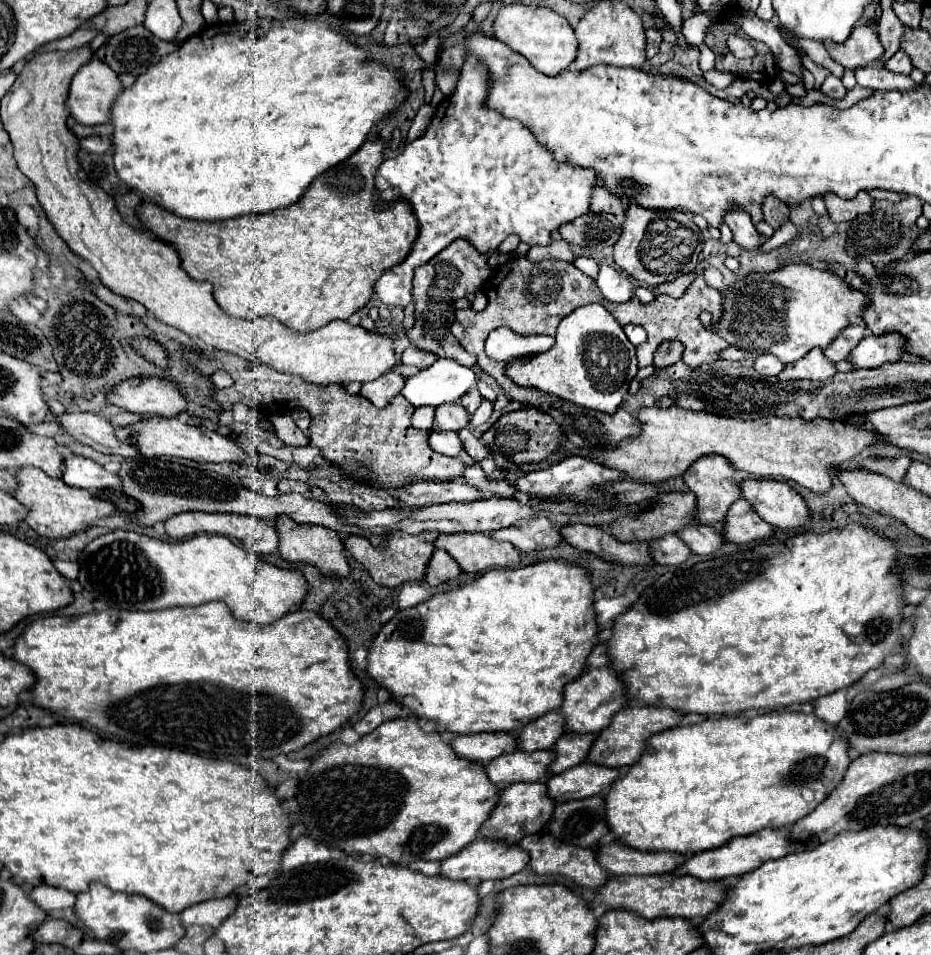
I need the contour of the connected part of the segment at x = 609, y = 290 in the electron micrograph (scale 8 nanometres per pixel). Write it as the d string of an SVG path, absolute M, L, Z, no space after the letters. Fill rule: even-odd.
M605 263L599 265L599 275L595 281L607 301L623 303L623 301L627 301L627 297L633 295L633 285L631 285L629 277Z

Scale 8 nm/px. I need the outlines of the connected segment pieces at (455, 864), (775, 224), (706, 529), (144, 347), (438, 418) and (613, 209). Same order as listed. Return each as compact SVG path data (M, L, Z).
M477 839L471 845L467 845L465 849L461 849L459 853L443 859L439 877L451 879L451 881L465 881L465 883L479 885L485 879L497 881L497 879L511 877L511 875L519 873L525 867L527 867L527 855L523 855L523 851L519 851L519 845L509 845L509 843L503 843L503 841Z
M765 199L763 215L773 229L779 229L785 221L789 221L789 207L779 203L779 199Z
M723 523L715 525L699 525L699 527L685 527L677 533L693 553L697 555L713 555L725 543L723 537Z
M135 339L133 345L141 351L141 355L145 359L149 359L151 363L157 363L161 367L167 365L167 357L169 353L165 351L165 345L159 343L159 341L153 341L153 339Z
M459 403L443 404L436 407L433 431L459 431L469 425L471 425L471 415Z
M595 187L593 195L591 195L591 207L593 213L621 213L623 211L623 203L619 197L611 195L609 191L605 191L603 187Z

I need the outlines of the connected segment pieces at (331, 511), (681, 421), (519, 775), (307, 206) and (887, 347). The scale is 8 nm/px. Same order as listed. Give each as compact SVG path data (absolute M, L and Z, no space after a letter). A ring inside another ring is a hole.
M139 457L135 461L123 461L119 477L123 479L123 491L143 505L141 513L137 513L137 519L141 525L165 523L169 517L173 517L177 513L185 513L185 511L255 515L255 517L271 521L271 523L275 523L275 519L285 513L291 519L295 519L297 523L315 523L315 525L323 525L323 527L329 527L329 529L335 529L335 531L347 533L347 535L365 535L375 547L381 547L383 543L387 543L387 539L391 535L391 533L373 535L361 527L347 525L343 519L339 519L343 515L331 503L305 499L299 493L265 497L265 495L259 495L259 493L245 489L241 485L233 485L233 481L229 481L227 477L217 475L213 471L203 471L203 469L195 469L195 467L171 463L171 461L147 459L147 457ZM181 505L195 505L195 507L189 509L189 507L181 507Z
M643 407L637 419L643 423L643 435L619 443L615 451L607 451L607 455L597 461L647 483L681 477L699 457L723 455L735 469L747 471L753 477L791 479L815 493L827 493L833 485L831 471L839 469L843 461L857 457L863 449L883 441L883 437L873 431L837 429L829 419L803 421L791 417L767 417L741 421L681 407Z
M513 751L499 755L495 761L485 765L487 777L493 785L511 785L519 781L539 781L547 777L547 765L551 763L553 751L521 753Z
M381 137L367 141L349 159L321 173L307 193L285 209L209 223L177 217L167 209L159 211L159 205L145 201L137 207L137 217L149 231L179 251L183 269L191 277L213 283L213 295L229 315L243 319L273 315L291 329L311 331L333 319L349 319L363 309L373 295L375 281L389 267L399 265L417 239L419 223L411 205L405 199L395 199L391 203L381 203L379 199L375 173L383 161L383 149L385 141Z
M899 333L869 335L847 357L859 369L875 369L885 363L895 363L905 353L907 339Z

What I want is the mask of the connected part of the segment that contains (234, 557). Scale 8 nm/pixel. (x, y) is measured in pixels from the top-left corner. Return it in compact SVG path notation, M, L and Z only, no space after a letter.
M111 531L97 539L93 539L81 553L79 553L79 577L77 581L83 585L85 591L93 593L95 599L105 601L109 607L117 609L167 609L175 605L201 605L207 601L223 601L235 619L267 625L277 621L285 613L293 611L307 593L305 579L299 571L279 569L257 559L251 551L235 545L229 537L215 537L215 535L195 535L193 539L165 543L135 531Z

